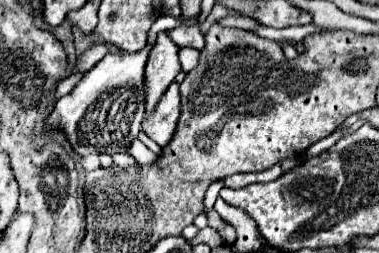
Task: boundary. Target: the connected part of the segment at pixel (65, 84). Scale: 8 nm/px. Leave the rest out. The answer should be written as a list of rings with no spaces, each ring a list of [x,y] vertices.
[[[73,73],[69,77],[61,80],[55,90],[55,101],[57,102],[63,96],[69,94],[74,86],[82,79],[83,73]]]

